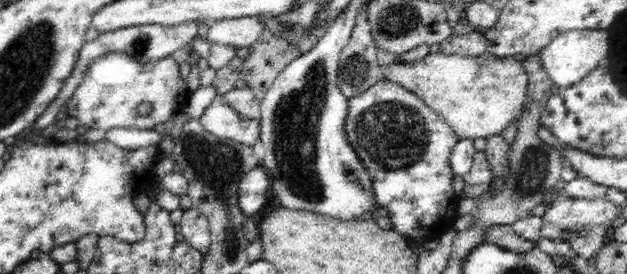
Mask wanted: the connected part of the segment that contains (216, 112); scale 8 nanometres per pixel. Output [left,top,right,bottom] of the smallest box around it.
[200,94,265,161]

